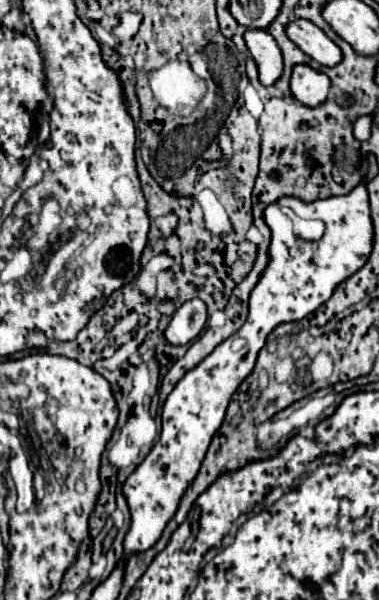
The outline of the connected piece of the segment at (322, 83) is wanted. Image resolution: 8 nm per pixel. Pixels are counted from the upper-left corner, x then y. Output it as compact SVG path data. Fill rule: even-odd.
M297 65L293 69L291 77L291 93L297 101L301 101L307 107L319 107L329 93L331 81L327 75L315 71L309 65Z

